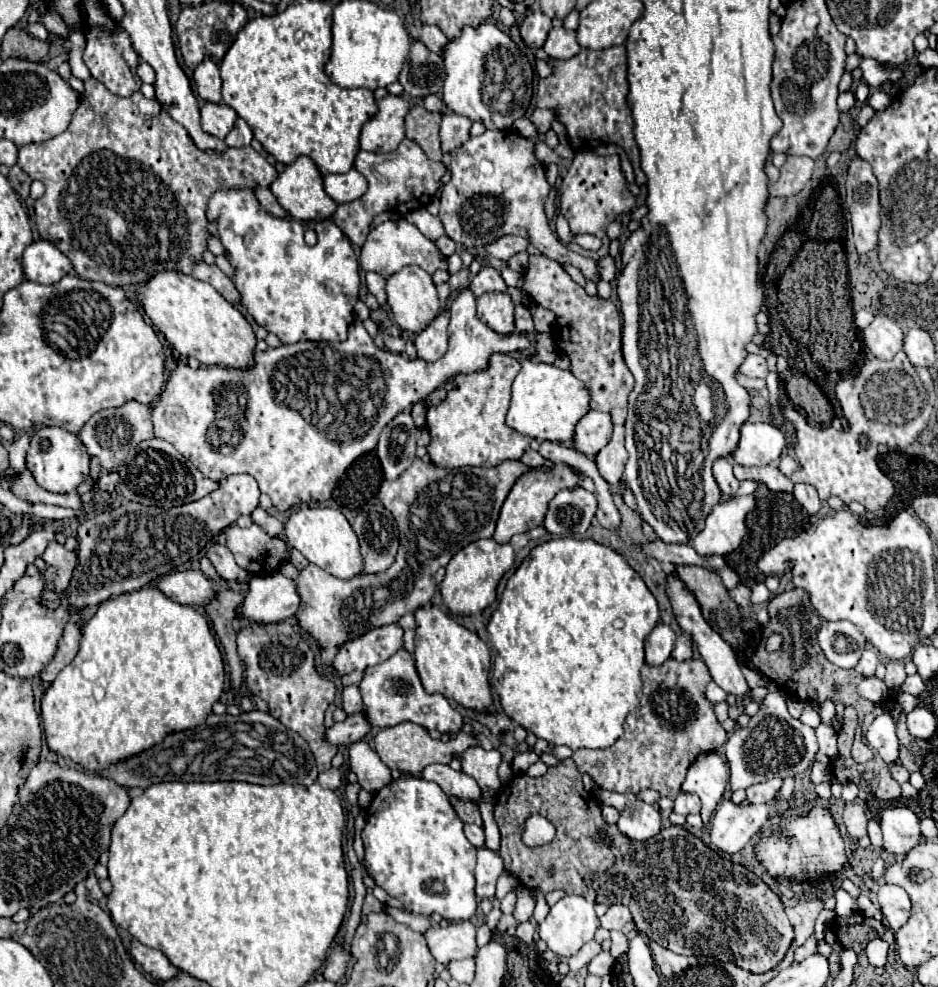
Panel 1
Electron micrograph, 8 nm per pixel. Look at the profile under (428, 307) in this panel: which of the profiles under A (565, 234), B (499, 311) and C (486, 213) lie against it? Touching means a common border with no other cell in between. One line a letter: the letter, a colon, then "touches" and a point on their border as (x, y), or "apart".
A: apart
B: apart
C: apart

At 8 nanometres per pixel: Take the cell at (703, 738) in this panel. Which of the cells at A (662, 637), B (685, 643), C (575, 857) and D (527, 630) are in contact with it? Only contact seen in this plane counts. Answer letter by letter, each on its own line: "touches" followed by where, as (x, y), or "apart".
A: touches (658, 664)
B: touches (680, 660)
C: touches (576, 766)
D: touches (624, 720)

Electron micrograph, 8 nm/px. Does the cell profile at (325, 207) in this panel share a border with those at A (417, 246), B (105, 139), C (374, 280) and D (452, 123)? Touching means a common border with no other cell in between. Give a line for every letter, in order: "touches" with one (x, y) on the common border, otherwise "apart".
A: apart
B: touches (273, 180)
C: apart
D: apart

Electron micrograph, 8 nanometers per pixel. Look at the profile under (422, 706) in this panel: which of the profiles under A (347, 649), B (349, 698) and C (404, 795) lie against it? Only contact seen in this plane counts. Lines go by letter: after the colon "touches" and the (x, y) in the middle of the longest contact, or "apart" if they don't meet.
A: touches (383, 661)
B: touches (361, 696)
C: apart

